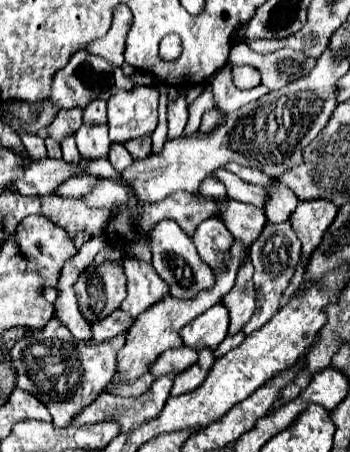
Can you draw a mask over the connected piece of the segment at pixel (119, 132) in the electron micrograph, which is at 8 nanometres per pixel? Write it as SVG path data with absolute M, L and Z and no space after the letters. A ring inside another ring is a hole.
M153 86L119 90L107 100L107 122L111 142L125 144L157 128L159 92Z

